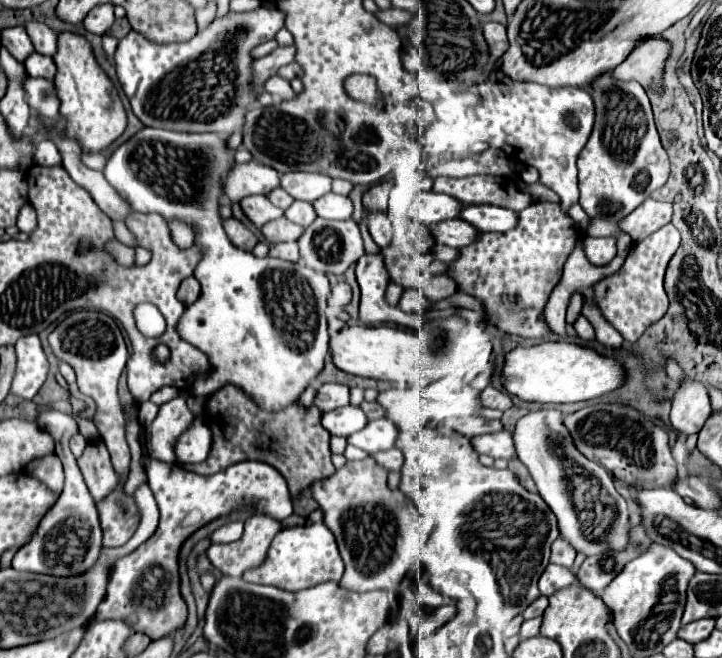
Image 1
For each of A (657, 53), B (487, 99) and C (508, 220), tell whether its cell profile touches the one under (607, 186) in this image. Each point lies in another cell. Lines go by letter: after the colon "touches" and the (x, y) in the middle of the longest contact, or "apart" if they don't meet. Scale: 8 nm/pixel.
A: touches (627, 80)
B: touches (586, 142)
C: apart

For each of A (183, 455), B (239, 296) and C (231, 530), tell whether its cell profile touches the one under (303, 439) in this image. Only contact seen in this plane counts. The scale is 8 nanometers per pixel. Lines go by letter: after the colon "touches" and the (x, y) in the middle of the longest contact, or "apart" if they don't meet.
A: touches (210, 445)
B: touches (251, 398)
C: apart

